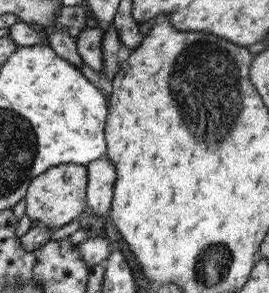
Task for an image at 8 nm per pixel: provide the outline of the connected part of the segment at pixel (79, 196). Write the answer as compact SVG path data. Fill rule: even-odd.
M59 164L35 176L27 186L24 195L26 209L24 214L33 224L48 228L59 228L77 219L86 207L87 168L77 164Z

